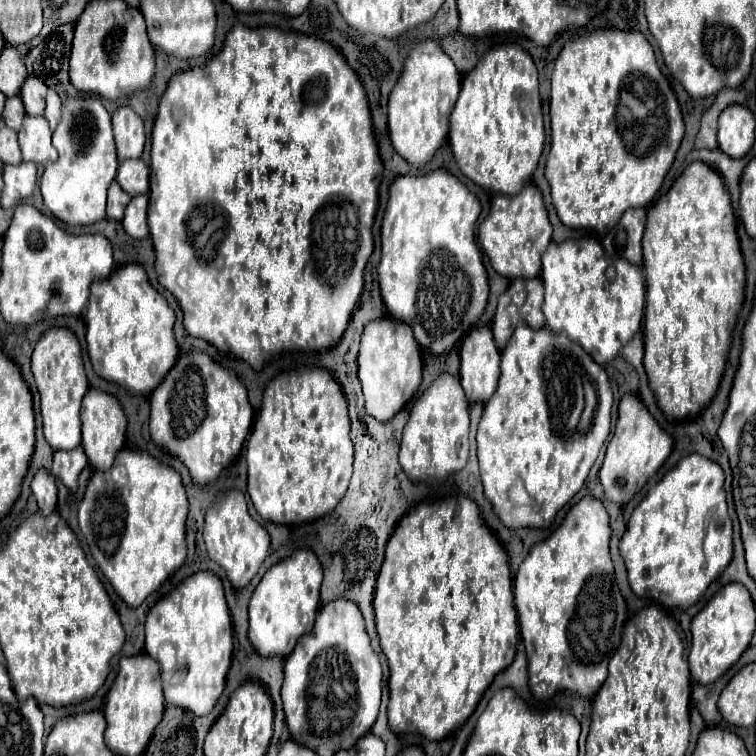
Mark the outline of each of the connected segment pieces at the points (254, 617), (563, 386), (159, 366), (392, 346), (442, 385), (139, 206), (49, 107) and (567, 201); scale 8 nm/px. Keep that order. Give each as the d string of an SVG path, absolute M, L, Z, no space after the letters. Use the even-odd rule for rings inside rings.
M298 549L290 557L286 557L284 561L276 563L274 567L270 567L266 571L266 575L262 577L262 581L258 583L258 587L254 589L252 599L250 599L250 631L248 631L248 637L260 655L268 657L268 655L292 653L298 639L302 635L306 635L314 625L314 617L316 617L318 607L320 607L320 585L322 585L322 565L310 549Z
M518 325L512 339L508 341L506 349L502 351L502 363L500 363L500 385L496 389L496 393L484 403L484 413L482 419L478 423L478 463L480 463L480 479L484 485L484 495L486 499L492 503L494 513L500 517L500 521L508 527L508 529L518 529L518 527L546 527L552 523L554 515L582 489L590 467L594 465L594 461L598 459L598 453L602 449L602 445L606 443L608 435L610 435L610 409L612 409L612 389L606 377L606 371L592 361L592 357L588 357L588 353L584 353L584 349L580 349L580 345L576 345L574 341L570 341L564 333L552 333L550 329L542 327L542 329L532 329L530 325ZM586 409L586 423L580 423L580 417ZM514 477L518 477L524 483L524 489L528 491L532 503L530 505L518 505L514 509L514 503L508 499L508 485L514 485Z
M142 265L118 267L108 279L94 279L84 320L86 343L94 371L134 395L150 395L172 369L178 347L174 341L174 311L150 285Z
M382 317L368 323L358 351L358 377L366 399L366 413L378 421L392 419L412 399L422 381L420 345L412 337L412 329L394 317Z
M442 373L420 399L414 401L410 419L404 427L400 443L400 465L404 473L418 481L446 479L450 473L460 471L468 461L468 399L460 389L460 379Z
M138 195L132 197L124 211L124 231L134 237L134 239L144 239L148 237L148 221L146 221L146 211L148 211L148 195Z
M48 89L48 97L46 97L46 111L44 111L44 117L48 119L50 123L50 129L56 129L58 121L60 121L60 97L54 89Z
M598 29L598 31L592 31L590 35L574 37L562 47L562 51L556 59L556 65L554 65L554 73L552 73L550 127L552 127L552 145L550 145L548 161L546 161L546 179L552 187L552 203L558 211L558 217L570 229L578 229L578 227L594 229L602 237L616 225L616 221L620 221L624 209L646 207L654 199L654 195L662 187L662 181L664 181L668 169L674 163L676 151L678 151L680 141L684 137L684 121L682 121L680 105L678 105L676 95L670 89L666 77L662 75L662 71L656 65L656 57L654 57L650 43L646 41L646 37L640 31L622 31L622 29Z

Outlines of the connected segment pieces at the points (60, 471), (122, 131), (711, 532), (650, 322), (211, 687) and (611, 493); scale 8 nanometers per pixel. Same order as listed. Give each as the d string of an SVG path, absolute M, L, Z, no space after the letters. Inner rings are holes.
M80 445L74 449L68 449L68 451L56 451L50 473L56 479L60 479L68 489L74 491L76 483L78 483L78 475L86 467L86 463L88 463L88 459Z
M124 105L114 111L112 115L112 129L114 129L114 139L116 139L116 149L118 149L118 159L136 159L142 157L144 151L144 125L138 113L130 107Z
M698 453L684 457L662 477L662 481L648 489L644 499L636 505L620 543L620 555L624 559L632 591L638 597L654 599L664 607L694 605L708 585L726 569L732 559L732 551L732 519L726 505L724 473L714 461Z
M696 161L696 163L688 165L682 171L682 175L674 181L670 191L666 195L662 195L648 209L642 249L644 249L644 273L646 273L646 315L644 315L646 353L644 353L644 367L646 367L646 373L648 373L650 389L654 391L656 401L658 401L660 409L666 413L668 419L696 417L710 403L710 399L716 395L716 389L720 385L720 377L722 377L724 365L726 365L726 355L730 351L730 335L732 335L732 329L736 325L736 317L738 317L738 311L742 307L742 301L744 301L744 281L746 281L744 261L742 261L740 243L738 243L738 235L736 235L736 219L734 219L734 211L732 211L732 205L730 205L730 193L726 191L724 181L722 181L720 173L714 167L710 167L708 163L702 163L702 161Z
M198 571L190 577L186 577L172 593L162 597L148 611L148 617L146 617L146 653L160 663L164 699L170 705L188 709L196 715L208 715L214 709L216 699L224 691L226 673L230 669L230 659L232 659L232 649L234 649L234 635L232 635L230 611L228 611L228 605L224 599L222 581L212 571ZM164 645L170 645L170 649L176 657L176 663L162 661L160 653L162 653Z
M634 393L624 395L618 405L616 429L606 447L606 457L598 473L606 499L618 505L626 505L646 485L646 481L664 465L664 461L672 453L672 447L674 439L660 429L660 425L650 415L640 397Z

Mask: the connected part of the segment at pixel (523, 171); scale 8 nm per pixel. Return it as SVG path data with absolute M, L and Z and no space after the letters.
M518 47L490 49L476 67L464 75L460 97L450 115L448 141L460 171L476 185L502 195L516 195L530 181L544 149L544 121L538 95L538 71L532 57Z

